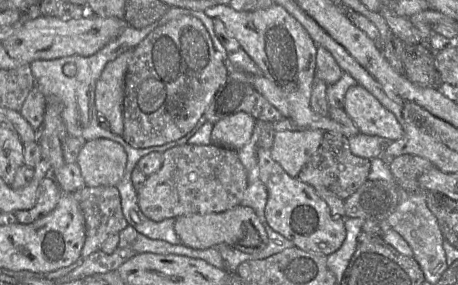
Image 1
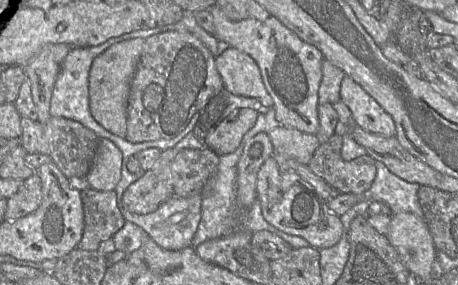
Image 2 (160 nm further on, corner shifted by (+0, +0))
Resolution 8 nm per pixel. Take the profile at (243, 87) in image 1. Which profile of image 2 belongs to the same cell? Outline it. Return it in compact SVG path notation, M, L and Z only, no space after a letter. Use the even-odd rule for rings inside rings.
M224 88L209 99L203 107L203 113L193 132L199 140L204 141L206 136L230 115L238 114L238 111L244 108L253 109L259 114L266 114L271 107L264 106L258 99L232 94Z

